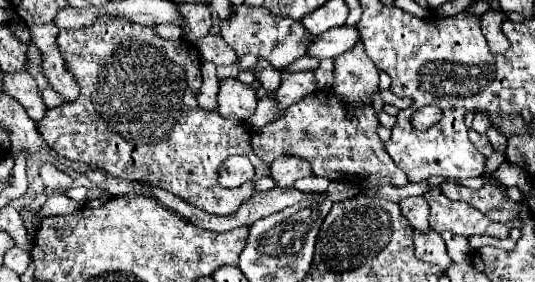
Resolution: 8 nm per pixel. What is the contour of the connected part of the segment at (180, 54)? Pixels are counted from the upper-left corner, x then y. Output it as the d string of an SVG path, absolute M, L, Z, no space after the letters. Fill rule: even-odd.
M115 18L99 20L91 28L61 30L57 36L57 48L67 64L67 70L75 76L81 94L71 104L61 104L45 112L37 128L43 140L59 156L97 166L111 176L119 176L129 182L151 184L169 190L177 198L201 208L215 216L229 216L253 196L253 182L269 174L269 168L255 156L251 148L251 128L245 122L227 120L219 112L207 112L197 104L197 92L201 88L201 58L197 46L189 40L163 40L151 28ZM231 154L243 154L255 168L255 178L239 188L221 188L217 172L221 162Z

